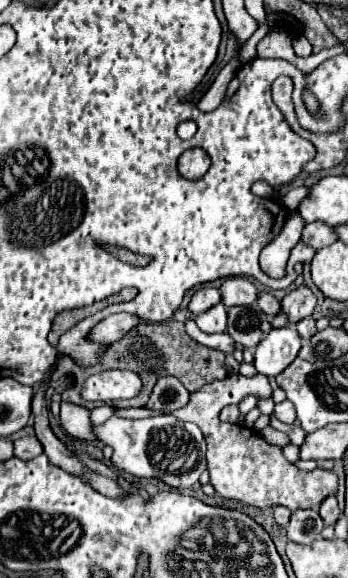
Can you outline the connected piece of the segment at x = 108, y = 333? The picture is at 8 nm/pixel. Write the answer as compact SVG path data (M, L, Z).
M113 314L105 320L101 320L91 332L89 332L89 340L91 342L103 342L103 344L111 344L117 342L119 338L123 338L123 334L127 334L131 328L135 328L141 320L131 316L131 314Z

